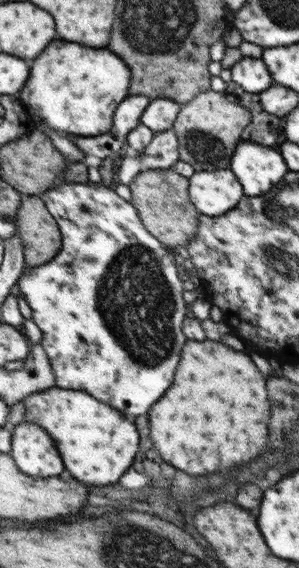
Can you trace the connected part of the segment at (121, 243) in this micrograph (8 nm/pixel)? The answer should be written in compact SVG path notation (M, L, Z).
M90 180L85 183L67 183L61 182L56 187L44 191L41 200L45 203L50 215L57 221L59 230L62 236L62 247L60 251L48 263L38 267L29 267L28 272L22 272L18 279L18 286L20 286L19 297L24 298L28 305L31 305L33 311L34 323L42 330L43 336L41 339L41 346L50 358L50 363L55 375L55 386L62 389L75 389L88 393L92 397L103 401L122 411L124 415L142 415L146 413L158 399L160 395L164 395L168 391L168 387L172 385L174 379L174 371L178 367L180 361L180 353L182 347L186 343L187 337L183 332L183 321L186 318L186 302L183 298L185 291L183 282L178 274L178 267L174 261L174 254L168 251L159 239L156 239L142 223L139 218L136 208L122 197L118 196L114 190L102 183L94 183Z

